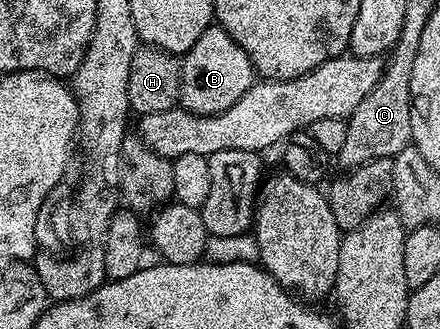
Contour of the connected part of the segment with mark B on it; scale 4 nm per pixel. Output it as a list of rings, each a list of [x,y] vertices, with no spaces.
[[[212,25],[197,37],[187,54],[182,56],[181,89],[178,106],[184,111],[193,111],[197,115],[215,115],[218,111],[229,109],[256,82],[257,72],[251,63],[251,55],[225,33],[225,29]]]

